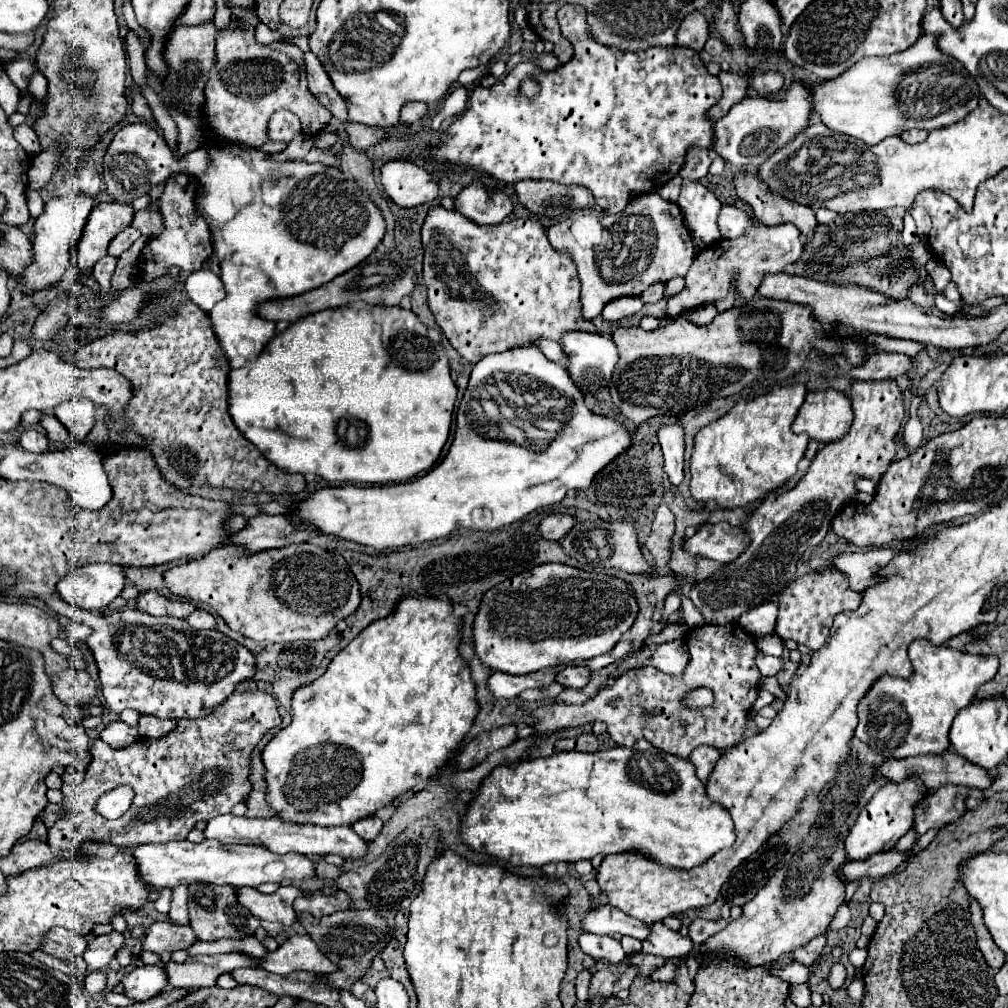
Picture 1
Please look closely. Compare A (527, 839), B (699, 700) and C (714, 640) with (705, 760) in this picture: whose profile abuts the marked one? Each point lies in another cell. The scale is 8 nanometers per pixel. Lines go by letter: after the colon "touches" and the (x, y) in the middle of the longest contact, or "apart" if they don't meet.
A: touches (695, 772)
B: apart
C: touches (707, 745)

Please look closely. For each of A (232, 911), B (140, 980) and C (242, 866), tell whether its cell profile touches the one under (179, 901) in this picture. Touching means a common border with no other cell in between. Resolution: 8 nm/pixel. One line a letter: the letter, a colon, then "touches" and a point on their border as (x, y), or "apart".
A: touches (187, 905)
B: apart
C: touches (179, 884)

